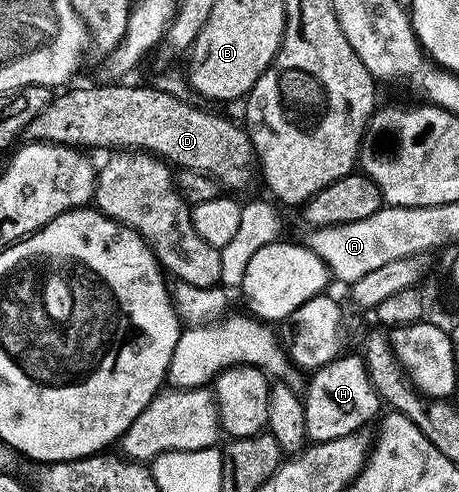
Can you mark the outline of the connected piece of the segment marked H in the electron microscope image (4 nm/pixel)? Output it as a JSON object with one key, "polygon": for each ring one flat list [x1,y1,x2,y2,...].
{"polygon":[[359,353,346,354,315,371,311,375,312,387,309,388,308,395,305,393,302,398,309,427,313,431,321,430,321,435,324,436,341,436,363,431,367,422,377,421,382,410,380,394,370,380,370,372,363,357]]}

